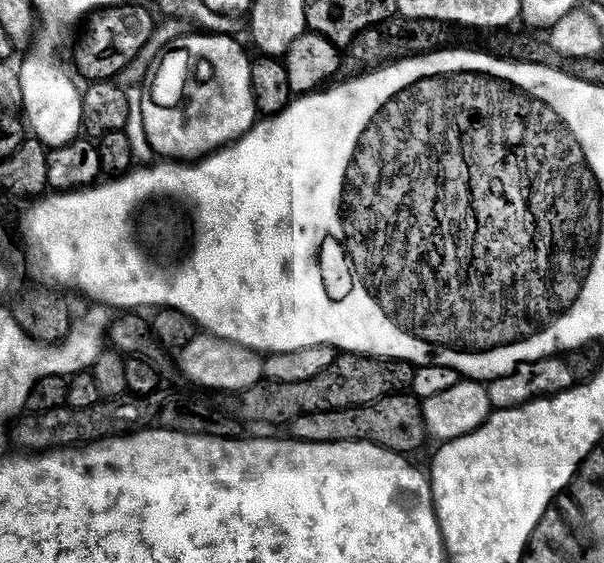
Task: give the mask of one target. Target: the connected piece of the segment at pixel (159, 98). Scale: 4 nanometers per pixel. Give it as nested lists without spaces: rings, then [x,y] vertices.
[[[185,33],[160,56],[146,83],[142,121],[153,152],[168,161],[200,161],[237,142],[258,122],[250,85],[253,60],[228,33]]]

